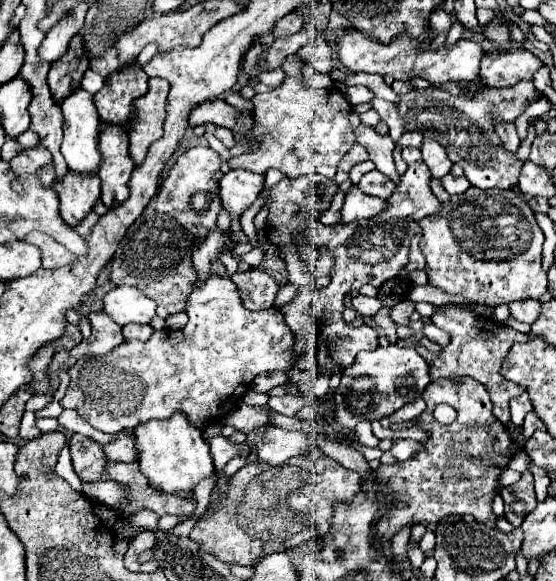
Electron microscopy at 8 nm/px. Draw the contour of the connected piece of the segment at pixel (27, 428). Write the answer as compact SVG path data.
M24 411L22 425L20 425L20 437L30 441L30 439L34 439L38 435L40 435L40 429L36 427L36 415L32 411Z

